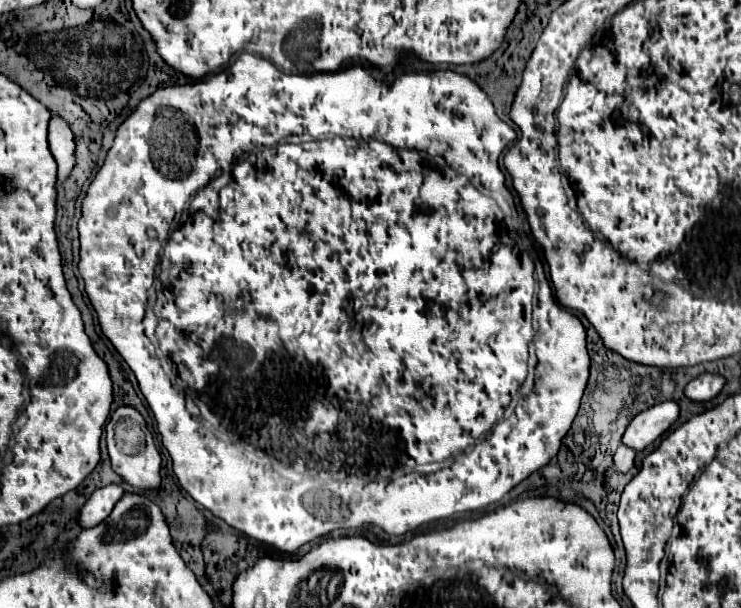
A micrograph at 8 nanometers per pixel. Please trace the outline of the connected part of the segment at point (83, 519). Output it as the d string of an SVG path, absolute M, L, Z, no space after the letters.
M107 485L103 489L97 489L87 499L87 503L81 507L81 511L77 515L77 523L83 529L99 525L103 519L109 517L109 513L113 511L113 507L115 507L117 499L121 499L121 495L123 495L123 489L119 485Z

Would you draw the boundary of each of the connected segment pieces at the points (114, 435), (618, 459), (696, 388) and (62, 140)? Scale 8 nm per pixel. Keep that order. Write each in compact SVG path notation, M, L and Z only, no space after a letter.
M119 407L117 411L111 413L111 419L105 427L107 431L107 449L111 457L113 471L121 475L121 479L139 491L143 489L157 489L161 485L161 455L159 449L155 447L153 435L149 433L145 419L139 415L139 411L131 407Z
M621 445L615 455L613 455L613 463L615 463L615 471L617 473L627 473L633 467L633 459L635 459L635 451Z
M703 373L697 379L693 379L691 383L687 383L683 393L691 401L709 401L723 389L723 385L725 385L723 377L711 375L711 373Z
M53 117L49 123L49 147L59 165L59 183L65 181L75 165L75 143L69 125L61 117Z

